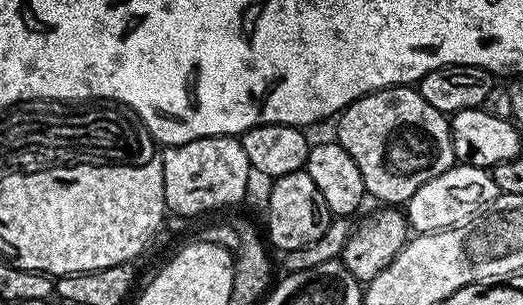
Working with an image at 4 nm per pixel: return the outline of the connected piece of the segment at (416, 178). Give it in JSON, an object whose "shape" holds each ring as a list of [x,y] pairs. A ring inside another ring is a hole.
{"shape":[[[414,86],[386,87],[380,91],[371,91],[362,95],[357,101],[349,104],[337,116],[339,124],[335,127],[334,138],[343,146],[345,153],[353,157],[357,169],[361,169],[361,181],[365,181],[365,189],[370,198],[380,199],[383,205],[405,205],[425,181],[433,181],[433,177],[441,177],[454,167],[457,160],[453,149],[453,137],[448,116],[442,111],[433,109],[425,97]]]}

